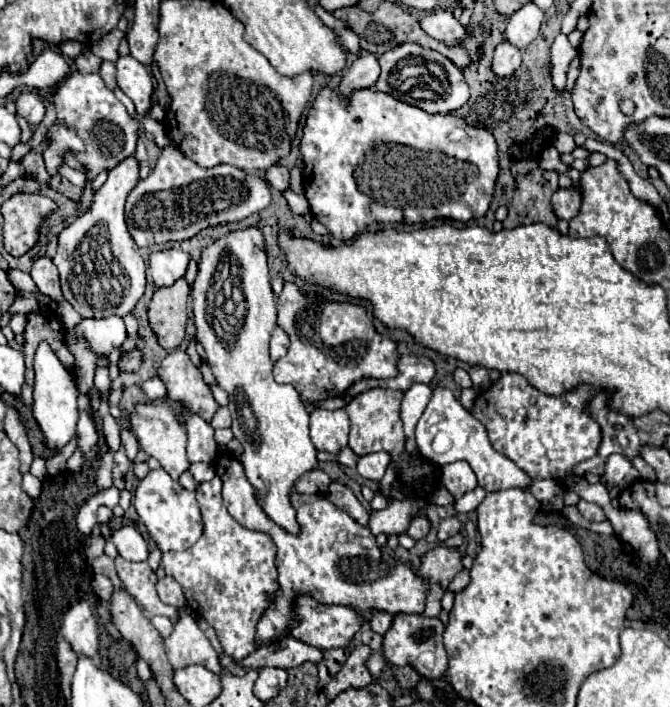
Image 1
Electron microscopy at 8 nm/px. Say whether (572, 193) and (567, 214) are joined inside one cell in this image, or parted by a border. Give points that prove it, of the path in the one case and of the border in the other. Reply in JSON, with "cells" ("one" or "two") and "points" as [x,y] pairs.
{"cells":"one","points":[[569,213]]}

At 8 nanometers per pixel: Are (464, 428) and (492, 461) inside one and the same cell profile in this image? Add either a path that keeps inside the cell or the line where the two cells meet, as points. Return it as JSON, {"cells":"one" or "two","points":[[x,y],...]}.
{"cells":"one","points":[[472,434]]}

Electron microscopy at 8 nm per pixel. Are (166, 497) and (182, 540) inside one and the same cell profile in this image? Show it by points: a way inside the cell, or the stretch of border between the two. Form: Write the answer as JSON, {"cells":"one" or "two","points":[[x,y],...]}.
{"cells":"one","points":[[183,530]]}

